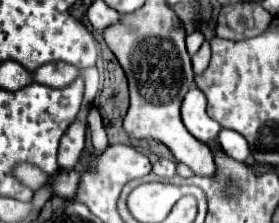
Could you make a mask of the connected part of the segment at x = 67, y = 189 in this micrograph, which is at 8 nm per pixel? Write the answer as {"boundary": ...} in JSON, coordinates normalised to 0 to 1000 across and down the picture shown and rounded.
{"boundary":[[[219,767],[219,785],[190,812],[190,857],[211,883],[233,892],[262,892],[276,865],[276,830],[290,812],[290,776],[283,767]]]}

